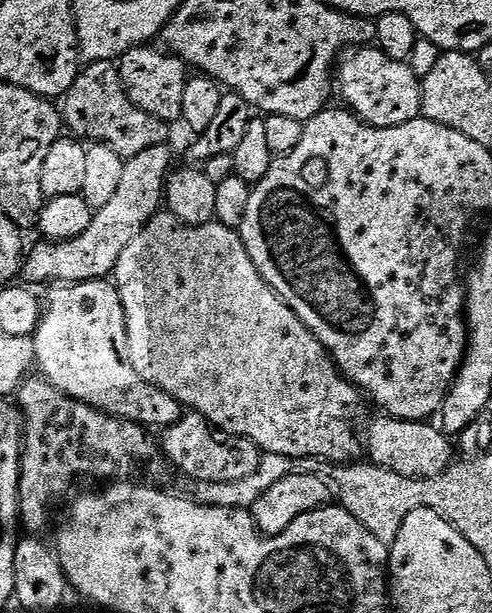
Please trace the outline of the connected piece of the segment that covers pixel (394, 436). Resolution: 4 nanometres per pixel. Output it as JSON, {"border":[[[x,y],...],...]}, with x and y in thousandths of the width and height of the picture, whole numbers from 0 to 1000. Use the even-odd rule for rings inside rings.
{"border":[[[770,675],[770,680],[746,698],[746,718],[742,711],[742,737],[748,737],[752,755],[764,763],[780,763],[787,770],[815,773],[815,780],[839,780],[841,783],[870,783],[904,773],[921,755],[917,746],[919,713],[902,705],[898,697],[882,690],[856,685],[801,685],[797,679]]]}

